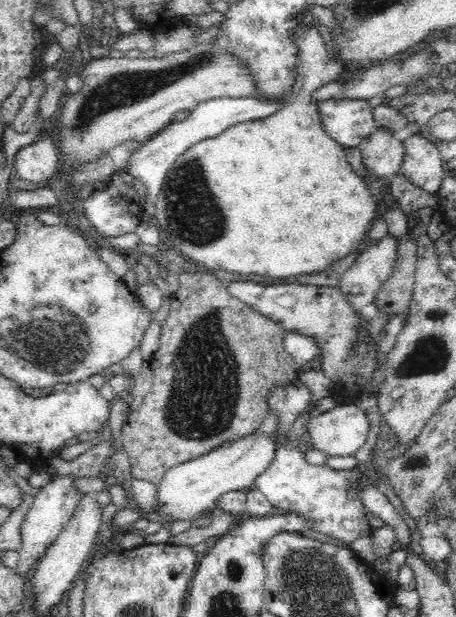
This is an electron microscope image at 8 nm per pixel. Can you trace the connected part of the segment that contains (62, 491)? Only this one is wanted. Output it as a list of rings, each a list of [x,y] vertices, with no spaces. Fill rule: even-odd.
[[[59,476],[56,480],[49,481],[42,486],[34,497],[32,506],[20,525],[21,549],[16,570],[19,574],[25,575],[32,572],[34,565],[39,562],[40,556],[57,536],[61,533],[65,524],[72,518],[72,513],[76,510],[79,498],[84,494],[76,490],[73,485],[72,476]]]

